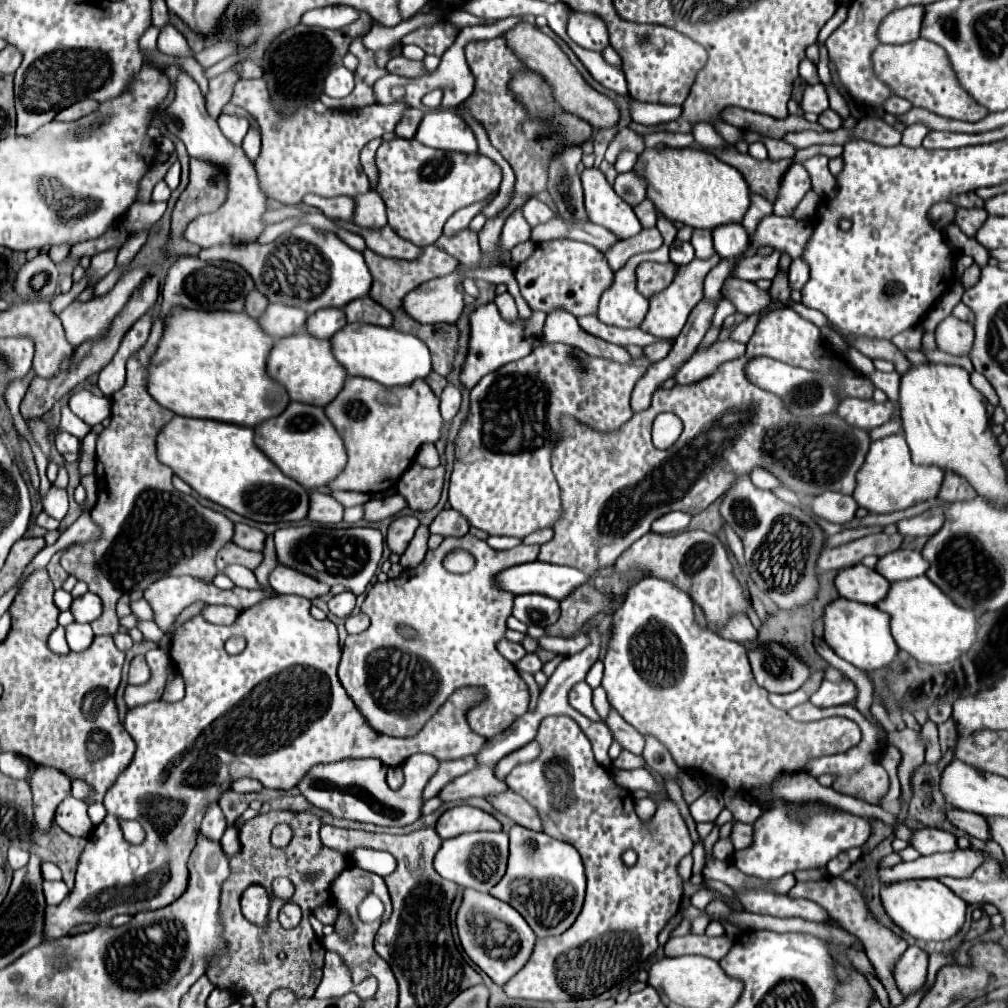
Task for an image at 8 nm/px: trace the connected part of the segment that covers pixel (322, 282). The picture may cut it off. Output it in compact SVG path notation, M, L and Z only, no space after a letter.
M299 224L265 246L223 244L207 248L203 250L203 260L231 260L239 264L255 280L255 290L263 292L269 302L303 308L307 314L321 308L343 308L351 300L367 296L371 288L371 274L363 254L349 248L333 232L315 230L311 224Z

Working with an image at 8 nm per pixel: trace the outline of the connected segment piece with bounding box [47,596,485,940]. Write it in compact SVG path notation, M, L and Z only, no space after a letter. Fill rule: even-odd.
M275 596L243 610L235 626L215 626L203 616L193 616L173 632L169 656L173 668L183 676L187 696L181 702L155 700L127 710L123 726L137 744L135 756L105 794L103 806L107 816L87 838L73 890L61 904L47 906L47 940L69 936L69 930L77 924L109 928L111 918L117 914L153 910L153 906L163 908L175 902L185 892L189 878L187 860L195 848L195 836L199 834L199 824L207 808L219 802L221 794L239 778L261 780L265 788L291 790L311 766L321 762L379 758L385 766L399 766L417 752L431 754L437 760L455 760L483 748L485 738L475 734L467 722L467 712L479 702L479 694L483 698L483 688L471 686L459 688L417 736L387 736L387 740L377 742L381 734L371 730L367 720L363 720L363 714L355 708L337 678L341 660L337 628L331 620L315 620L309 614L309 606L311 602L307 598ZM235 634L247 640L247 648L231 656L223 646ZM121 820L137 820L143 826L147 836L141 846L131 846L123 838Z

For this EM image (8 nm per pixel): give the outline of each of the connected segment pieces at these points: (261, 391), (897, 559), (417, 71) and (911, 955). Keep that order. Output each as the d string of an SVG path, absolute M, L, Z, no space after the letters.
M175 308L175 312L167 316L165 336L159 342L159 348L155 350L155 356L151 356L149 360L147 392L163 408L179 416L209 418L253 428L267 418L279 416L289 404L285 388L273 382L265 370L267 356L273 344L275 340L267 336L257 324L257 320L251 320L251 316L247 316L245 312L203 312Z
M905 548L889 552L877 562L877 572L885 576L889 582L921 576L927 572L927 568L929 568L929 562L921 556L921 552L905 550Z
M403 56L391 58L391 60L385 64L385 70L391 72L391 74L399 74L399 76L421 76L421 74L423 74L421 62L407 60L407 58L403 58Z
M909 946L899 958L899 964L895 964L895 982L903 992L911 994L919 988L919 984L925 982L925 978L927 978L927 952L923 952L917 946Z

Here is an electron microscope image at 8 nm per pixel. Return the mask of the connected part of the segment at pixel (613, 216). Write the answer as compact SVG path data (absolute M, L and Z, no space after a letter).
M585 168L581 172L581 182L585 190L585 208L593 224L605 226L621 240L641 232L641 224L633 208L615 194L599 168Z

